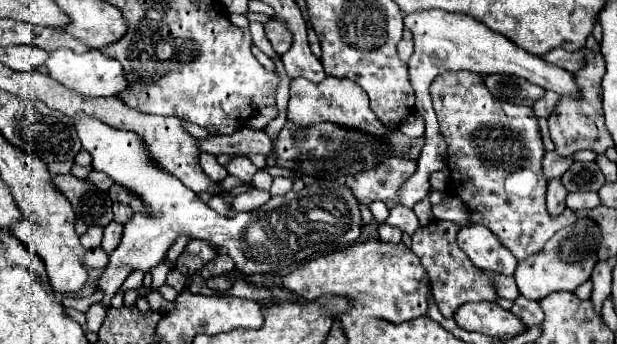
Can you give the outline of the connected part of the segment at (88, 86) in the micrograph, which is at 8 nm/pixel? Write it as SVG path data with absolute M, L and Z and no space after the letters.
M58 49L50 53L50 59L46 61L46 69L50 77L54 77L58 83L86 97L114 97L128 87L128 81L124 79L124 69L120 67L120 63L104 55L102 51L86 51L82 55L76 55L70 49Z

